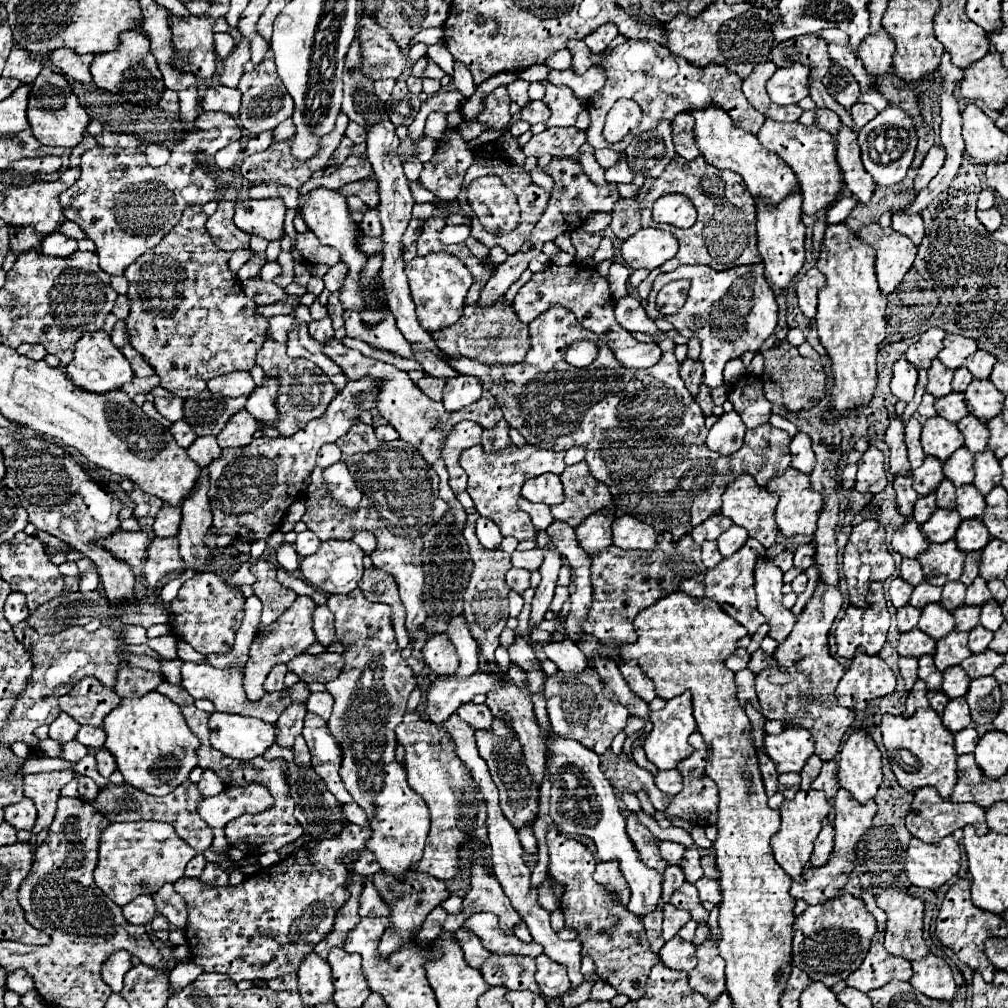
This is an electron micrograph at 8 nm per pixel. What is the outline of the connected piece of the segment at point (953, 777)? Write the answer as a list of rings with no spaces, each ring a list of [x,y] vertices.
[[[933,708],[917,710],[909,718],[883,714],[881,736],[891,768],[901,788],[913,792],[923,786],[933,786],[937,788],[941,798],[951,796],[957,782],[957,756],[953,748],[953,734],[943,726],[941,716]]]

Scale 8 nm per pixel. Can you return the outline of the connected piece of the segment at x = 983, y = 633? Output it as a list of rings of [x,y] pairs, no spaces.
[[[981,624],[975,626],[975,628],[969,632],[969,648],[971,648],[971,652],[975,652],[975,654],[987,650],[987,646],[989,646],[991,640],[993,640],[993,632],[989,632],[987,628],[983,628]]]

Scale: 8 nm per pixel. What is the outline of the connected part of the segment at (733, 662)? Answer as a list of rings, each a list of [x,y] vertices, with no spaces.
[[[737,648],[735,654],[731,658],[727,658],[727,668],[733,670],[733,672],[739,672],[743,668],[747,668],[747,662],[749,662],[749,654],[745,652],[745,648]]]

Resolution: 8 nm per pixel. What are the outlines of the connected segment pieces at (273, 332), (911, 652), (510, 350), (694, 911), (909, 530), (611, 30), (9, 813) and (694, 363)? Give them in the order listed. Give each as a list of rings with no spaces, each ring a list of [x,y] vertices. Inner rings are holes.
[[[287,314],[287,316],[273,316],[273,318],[269,318],[267,336],[271,336],[273,340],[285,344],[287,342],[287,330],[291,330],[293,326],[295,326],[295,318],[291,314]]]
[[[913,628],[901,634],[897,652],[901,656],[915,656],[915,658],[923,654],[935,654],[935,638],[923,634],[919,628]]]
[[[499,300],[489,308],[479,308],[477,304],[465,306],[463,316],[453,326],[447,326],[447,330],[433,332],[433,338],[447,356],[467,356],[485,364],[515,364],[521,362],[529,350],[527,324],[517,318],[517,314],[511,310],[511,306],[505,304],[505,300]]]
[[[685,882],[679,890],[675,890],[675,894],[671,896],[671,904],[675,908],[687,910],[691,914],[691,918],[697,922],[703,922],[709,918],[709,912],[701,906],[699,896],[697,896],[697,888],[691,882]]]
[[[911,520],[911,522],[905,522],[899,530],[895,530],[891,538],[891,546],[903,558],[917,558],[921,552],[927,550],[929,540],[921,532],[921,526],[915,520]]]
[[[603,24],[601,28],[597,28],[593,34],[589,34],[589,36],[585,38],[585,44],[587,44],[587,48],[589,48],[591,52],[597,54],[597,52],[603,52],[617,34],[619,34],[619,32],[617,32],[617,28],[615,28],[613,24]]]
[[[23,798],[21,802],[7,806],[7,810],[5,810],[5,820],[11,826],[15,826],[17,830],[21,830],[21,828],[31,830],[35,824],[35,818],[37,818],[37,810],[29,798]]]
[[[685,360],[679,368],[679,376],[683,378],[687,390],[691,392],[691,396],[697,396],[701,380],[703,380],[703,364],[699,360]]]

